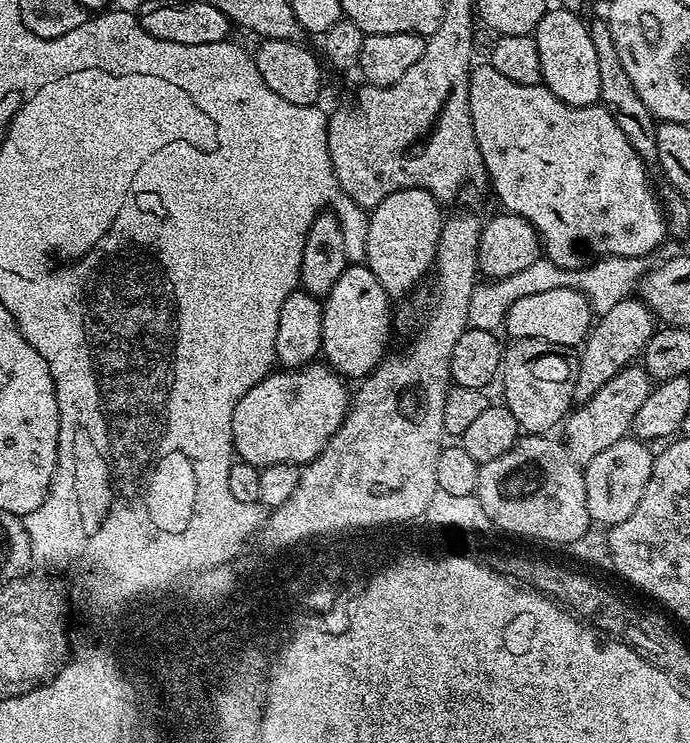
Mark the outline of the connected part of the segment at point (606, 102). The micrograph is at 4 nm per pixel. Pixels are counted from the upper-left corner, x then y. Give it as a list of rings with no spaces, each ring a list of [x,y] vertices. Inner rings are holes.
[[[607,19],[591,21],[588,24],[590,42],[594,42],[594,54],[598,54],[598,82],[600,83],[599,103],[618,122],[622,134],[626,134],[626,142],[634,146],[634,150],[645,162],[656,158],[656,126],[657,121],[646,110],[642,98],[638,98],[638,90],[634,90],[634,82],[630,82],[630,74],[622,67],[622,58],[618,58],[618,46],[614,46],[614,34],[610,34]]]

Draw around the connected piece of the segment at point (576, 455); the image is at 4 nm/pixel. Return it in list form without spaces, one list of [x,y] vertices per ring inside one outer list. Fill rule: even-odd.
[[[629,366],[610,378],[610,382],[606,382],[602,390],[598,390],[586,403],[576,404],[562,424],[562,443],[570,458],[583,466],[590,462],[590,458],[602,454],[602,450],[607,450],[609,446],[614,446],[614,442],[629,435],[634,414],[638,414],[638,406],[646,402],[653,387],[653,381],[643,367]]]

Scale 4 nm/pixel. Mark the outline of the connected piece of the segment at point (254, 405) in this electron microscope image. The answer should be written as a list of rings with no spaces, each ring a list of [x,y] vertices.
[[[313,362],[311,364],[305,364],[303,368],[299,370],[276,370],[271,374],[265,376],[262,382],[258,382],[251,390],[244,395],[238,402],[238,406],[234,406],[234,418],[232,419],[232,447],[235,455],[239,459],[244,460],[248,464],[252,464],[255,468],[265,468],[271,464],[295,464],[297,466],[303,466],[309,464],[326,446],[326,442],[330,442],[330,438],[338,430],[338,426],[342,426],[344,421],[344,415],[348,413],[348,406],[350,403],[350,388],[349,385],[342,379],[340,373],[333,372],[324,362]]]

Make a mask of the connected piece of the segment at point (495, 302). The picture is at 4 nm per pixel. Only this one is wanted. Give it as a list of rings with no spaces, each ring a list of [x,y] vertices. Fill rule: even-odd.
[[[541,256],[530,266],[518,270],[509,278],[484,280],[477,283],[473,294],[470,296],[470,307],[467,314],[468,325],[487,332],[497,331],[503,327],[505,314],[507,314],[510,306],[519,298],[562,288],[576,289],[582,293],[588,298],[593,313],[599,316],[616,306],[618,302],[627,299],[635,291],[637,283],[643,279],[646,271],[645,265],[640,264],[643,263],[635,262],[629,257],[613,256],[595,259],[582,268],[566,269],[560,268],[552,260]]]

